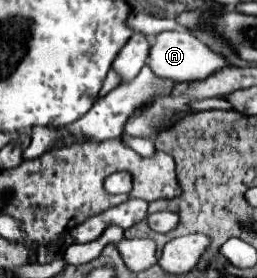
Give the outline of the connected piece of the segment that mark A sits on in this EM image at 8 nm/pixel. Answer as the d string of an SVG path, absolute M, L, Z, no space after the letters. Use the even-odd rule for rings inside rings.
M180 29L180 31L164 31L154 37L152 49L150 49L150 67L154 73L166 79L174 81L204 81L216 71L230 67L226 57L218 51L212 51L206 43L196 39L190 31ZM196 69L210 69L210 71L196 71Z

